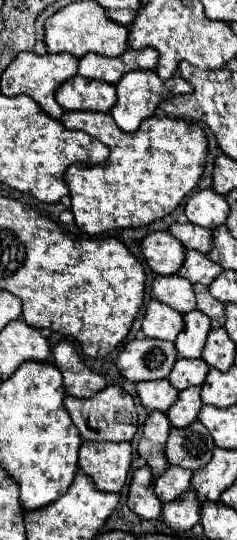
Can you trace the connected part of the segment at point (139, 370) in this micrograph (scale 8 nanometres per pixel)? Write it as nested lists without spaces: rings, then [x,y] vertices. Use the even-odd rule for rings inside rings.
[[[132,340],[118,354],[116,366],[130,382],[168,378],[178,354],[172,342],[162,340]]]

